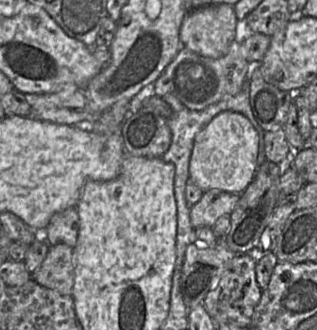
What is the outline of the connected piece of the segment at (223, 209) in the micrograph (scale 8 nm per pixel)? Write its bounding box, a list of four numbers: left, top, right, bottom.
[190,190,240,229]

